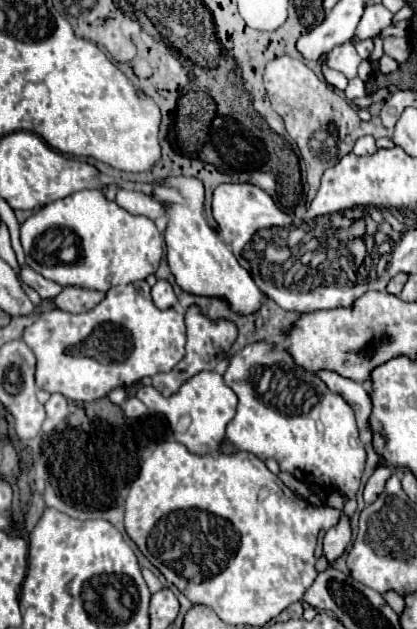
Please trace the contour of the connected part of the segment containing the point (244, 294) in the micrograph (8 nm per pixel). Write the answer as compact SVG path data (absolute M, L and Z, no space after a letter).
M169 178L163 186L177 190L187 204L167 204L167 262L177 280L177 284L195 296L223 298L235 314L255 314L263 306L263 292L255 286L251 274L239 266L235 254L217 238L215 230L207 224L203 216L203 184L197 178Z

